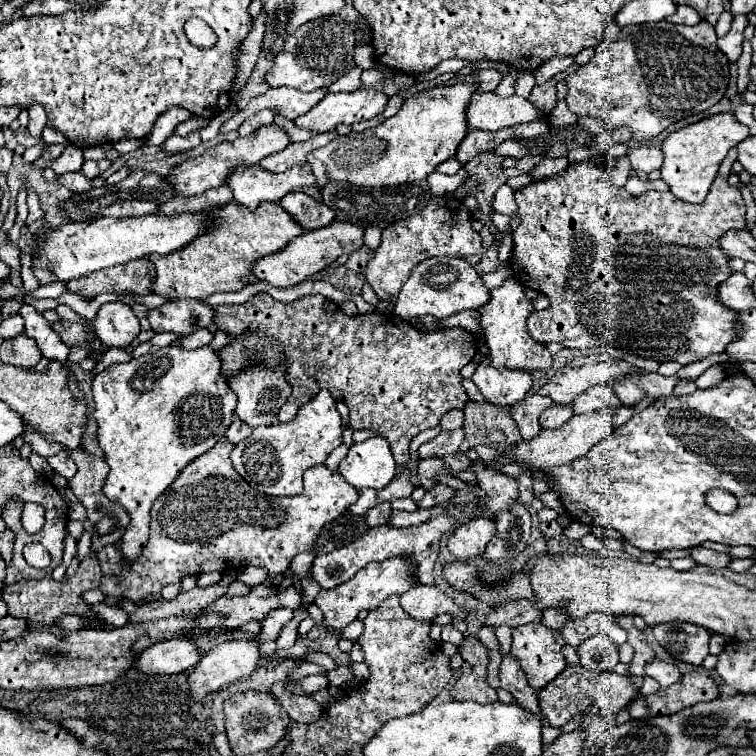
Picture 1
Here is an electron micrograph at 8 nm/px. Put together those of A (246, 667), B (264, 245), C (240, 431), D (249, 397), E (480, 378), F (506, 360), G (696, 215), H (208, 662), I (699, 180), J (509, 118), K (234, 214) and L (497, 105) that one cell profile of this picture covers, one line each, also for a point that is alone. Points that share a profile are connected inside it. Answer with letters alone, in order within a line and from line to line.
A H
B K
C
D
E
F
G
I
J L

